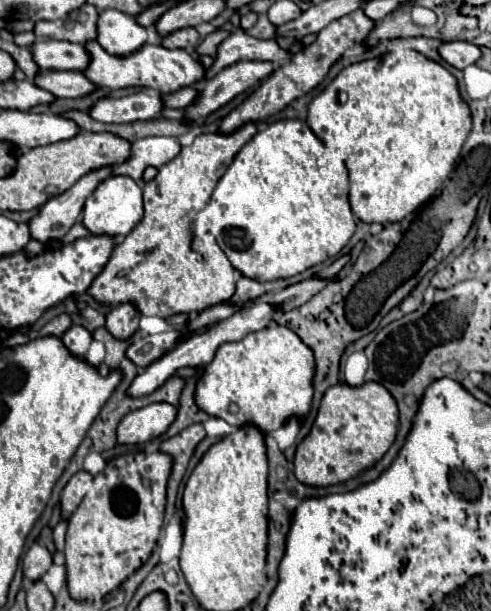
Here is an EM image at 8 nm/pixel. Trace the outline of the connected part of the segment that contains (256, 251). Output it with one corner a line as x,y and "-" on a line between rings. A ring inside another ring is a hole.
281,119
257,131
257,135
235,155
227,173
219,179
211,201
193,219
193,237
205,231
213,233
233,267
249,279
287,279
323,263
347,245
355,233
355,217
347,201
347,191
347,169
343,161
329,153
305,121

